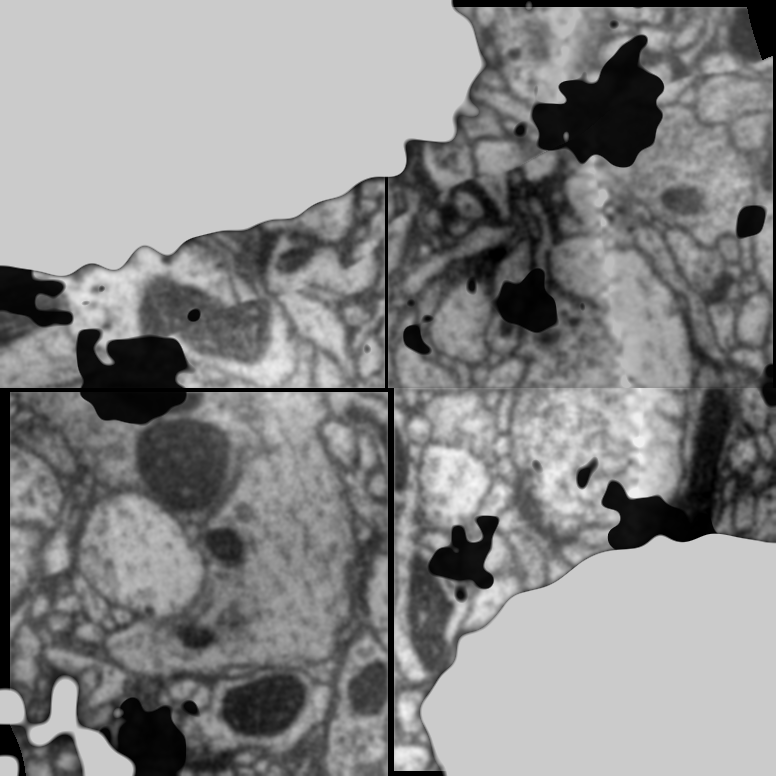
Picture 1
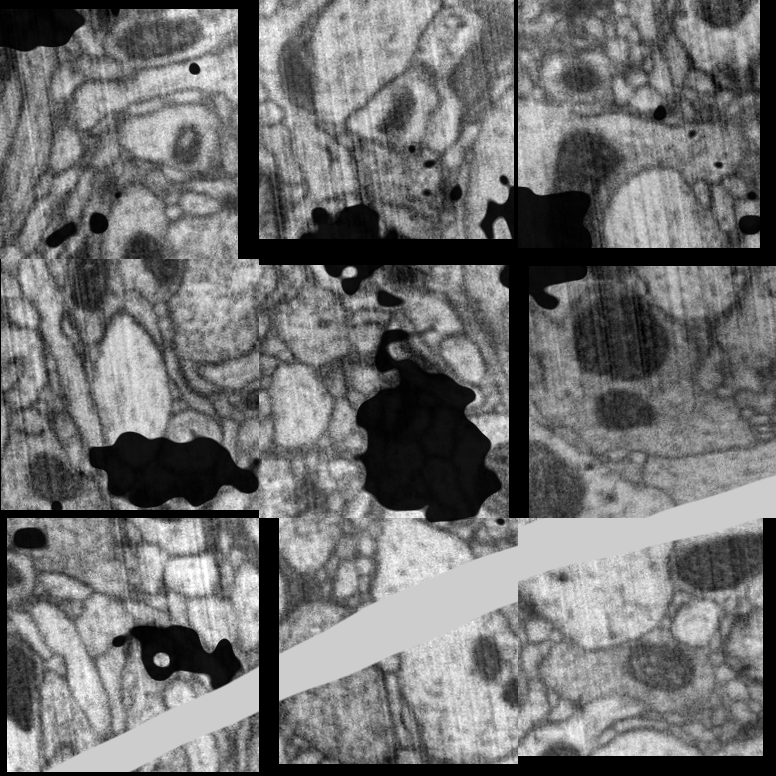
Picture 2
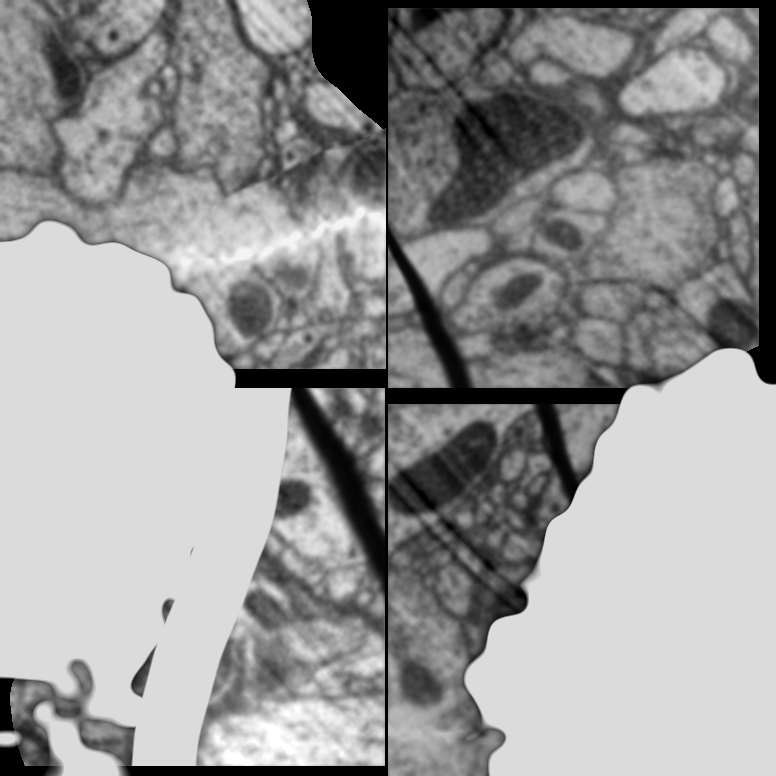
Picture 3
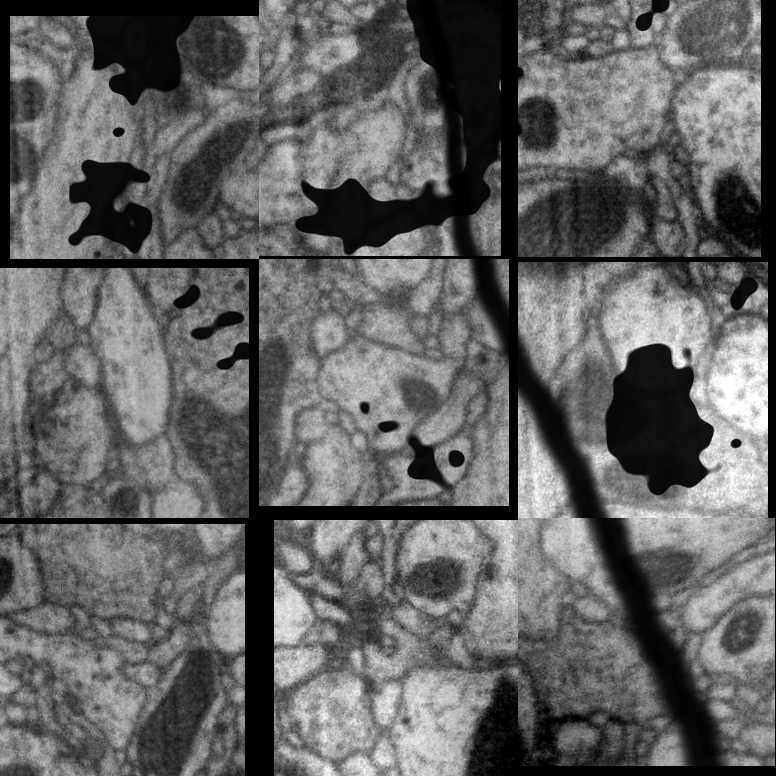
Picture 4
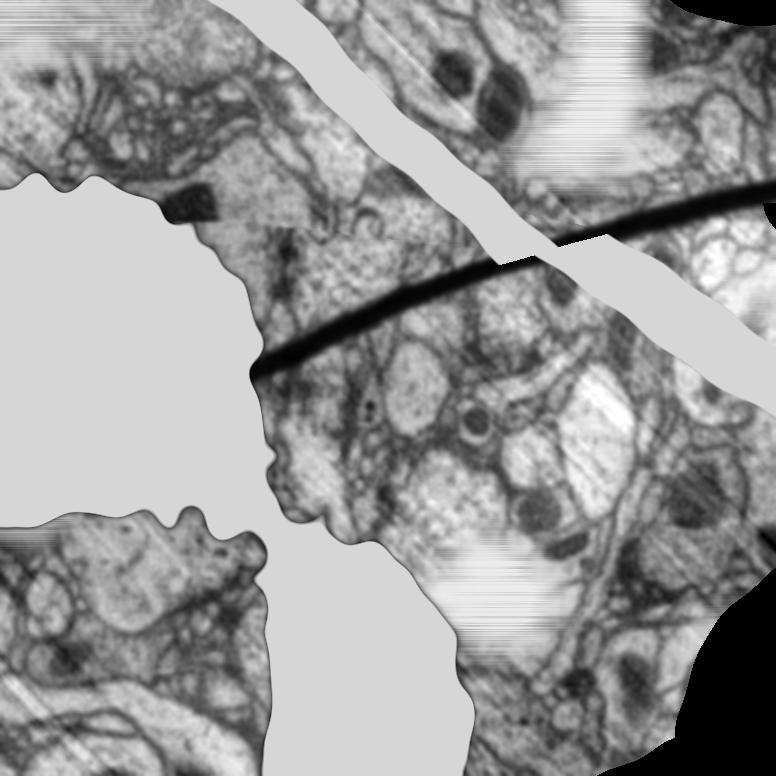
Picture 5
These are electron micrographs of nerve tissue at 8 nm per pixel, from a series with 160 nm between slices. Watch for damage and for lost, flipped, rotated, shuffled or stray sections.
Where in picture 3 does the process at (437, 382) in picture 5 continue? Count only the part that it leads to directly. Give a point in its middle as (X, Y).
(594, 50)

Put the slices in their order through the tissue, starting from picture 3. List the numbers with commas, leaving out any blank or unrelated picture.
3, 4, 1, 2, 5

